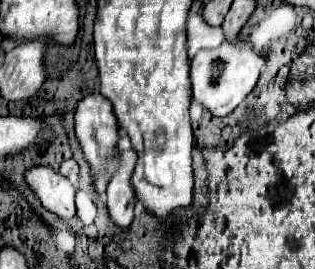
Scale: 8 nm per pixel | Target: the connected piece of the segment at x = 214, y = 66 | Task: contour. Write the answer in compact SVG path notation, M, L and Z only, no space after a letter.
M222 43L216 49L202 49L192 59L190 79L194 85L194 99L202 103L214 117L230 115L248 93L252 93L260 71L264 71L266 59L260 53L254 53L250 47L238 49L236 43Z

